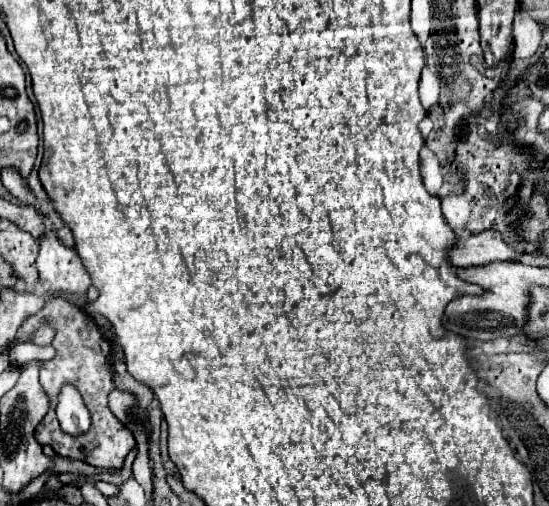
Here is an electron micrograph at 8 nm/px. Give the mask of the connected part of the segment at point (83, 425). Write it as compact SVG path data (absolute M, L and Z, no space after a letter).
M64 384L58 394L58 404L56 404L56 416L64 432L70 436L82 436L90 430L90 414L82 402L80 392L72 384Z

